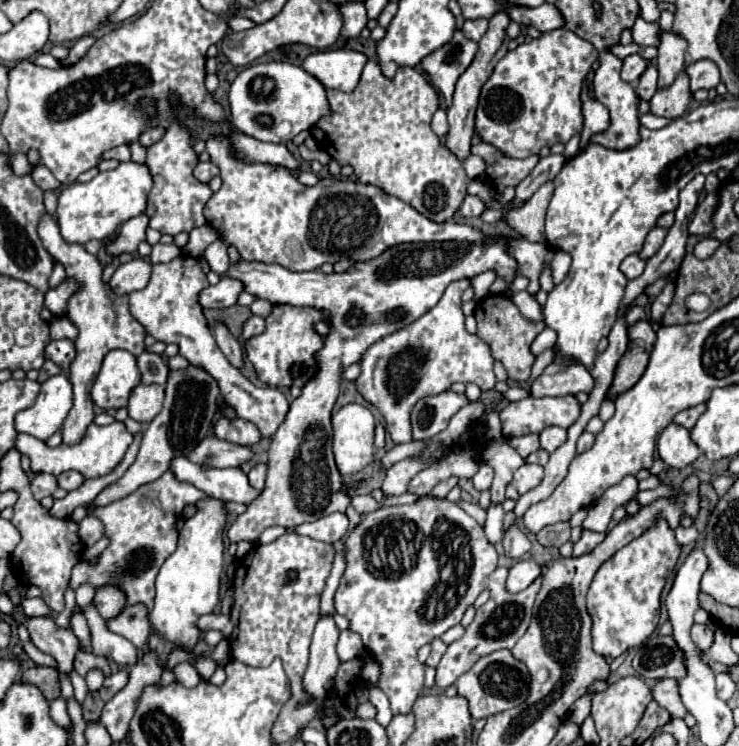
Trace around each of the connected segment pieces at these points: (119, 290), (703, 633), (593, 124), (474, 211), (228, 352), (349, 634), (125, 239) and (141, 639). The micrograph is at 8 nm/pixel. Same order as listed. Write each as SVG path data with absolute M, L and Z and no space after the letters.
M135 257L117 267L117 271L109 281L109 287L115 295L127 295L131 291L143 289L149 283L149 277L151 277L151 263L143 257Z
M693 625L691 639L703 653L707 653L713 645L713 629L709 625Z
M587 79L583 81L583 89L581 89L581 111L585 119L585 125L581 131L581 149L583 149L591 135L601 133L609 127L609 111L605 105L601 105L597 99L591 97Z
M467 195L463 205L461 205L461 209L459 209L459 213L463 217L479 217L483 211L487 211L487 205L477 195Z
M217 323L213 331L215 331L215 339L217 339L217 345L223 351L223 355L229 359L229 363L233 367L241 369L243 367L243 351L241 351L241 345L237 343L237 339L229 333L229 329L223 323Z
M342 631L339 636L339 640L336 646L338 657L341 657L341 661L349 661L353 657L359 657L363 653L363 643L361 643L361 637L353 631Z
M137 215L129 221L125 221L119 231L117 231L117 239L113 239L107 245L107 253L117 257L121 253L133 253L137 251L137 245L141 241L145 241L145 229L147 229L149 217L147 215Z
M127 605L119 617L107 621L107 627L113 633L127 637L139 651L149 651L147 637L151 631L151 623L147 619L147 609L143 605Z

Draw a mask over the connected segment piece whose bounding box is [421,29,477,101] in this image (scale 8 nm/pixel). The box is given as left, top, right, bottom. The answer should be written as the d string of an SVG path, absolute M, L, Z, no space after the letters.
M457 29L449 43L445 43L435 53L423 59L421 65L427 71L433 87L437 87L447 101L451 101L455 83L459 75L469 67L475 53L477 43L465 39L465 35Z

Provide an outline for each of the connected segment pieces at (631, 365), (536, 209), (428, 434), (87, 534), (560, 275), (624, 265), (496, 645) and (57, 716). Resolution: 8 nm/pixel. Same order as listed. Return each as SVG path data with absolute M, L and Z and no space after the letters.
M637 321L635 325L629 327L629 347L627 353L617 363L615 379L609 389L611 397L617 397L619 393L631 389L637 383L637 379L645 373L653 343L655 331L649 321Z
M547 181L535 191L535 195L523 207L509 211L505 221L527 241L545 243L543 223L545 223L545 213L551 195L553 195L553 181Z
M443 391L435 397L421 399L411 413L413 439L431 439L445 431L451 417L467 403L469 401L465 395L457 395L453 391Z
M87 515L81 523L79 523L79 537L83 539L83 543L87 547L95 545L101 537L103 537L103 523L95 517L95 515Z
M557 251L553 261L551 261L551 271L553 271L553 283L561 283L565 275L571 269L571 255L567 251Z
M627 255L623 261L621 261L621 273L633 281L637 279L645 269L645 261L639 257L639 255Z
M497 567L493 575L489 577L489 593L491 593L489 601L475 611L475 619L471 621L471 625L465 627L465 635L453 641L447 647L445 655L441 657L437 665L437 681L435 681L439 689L447 689L449 685L453 685L463 673L467 673L475 665L477 659L499 649L511 649L527 631L529 621L531 621L531 607L541 587L541 577L533 585L529 585L525 591L515 593L515 595L505 589L505 579L507 579L507 567Z
M63 697L53 699L53 701L49 703L49 713L51 713L51 717L55 719L57 725L61 725L61 727L65 727L65 729L71 725L71 719L69 719L69 715L67 715L67 707L65 707L65 699L63 699Z

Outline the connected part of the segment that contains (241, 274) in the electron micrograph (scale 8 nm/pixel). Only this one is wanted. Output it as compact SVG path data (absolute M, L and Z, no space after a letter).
M401 243L389 247L379 257L355 261L347 271L331 275L319 269L293 273L281 265L245 259L229 265L225 277L241 281L243 289L257 299L267 299L275 305L309 305L329 313L329 333L323 337L321 351L317 351L317 375L305 383L301 395L291 403L285 421L279 425L269 447L265 491L229 527L227 535L231 543L255 541L261 531L271 525L289 529L305 521L317 521L319 517L335 511L345 513L349 497L339 493L343 477L335 467L331 451L331 411L339 397L343 371L351 363L357 363L375 341L425 315L433 305L437 305L449 283L465 277L473 279L489 269L497 271L497 277L507 279L507 283L515 279L517 263L509 257L505 243Z

